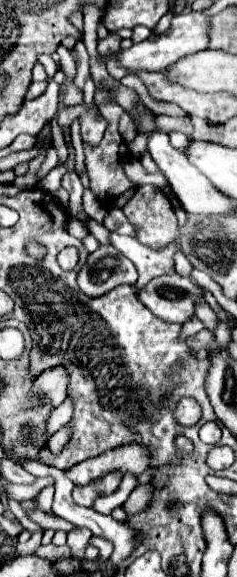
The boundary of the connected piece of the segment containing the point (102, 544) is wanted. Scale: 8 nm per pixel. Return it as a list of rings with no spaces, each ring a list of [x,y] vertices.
[[[92,536],[88,544],[92,544],[94,548],[98,548],[98,550],[100,550],[100,554],[104,554],[104,558],[106,558],[106,560],[112,556],[112,550],[114,550],[114,546],[112,546],[112,542],[110,542],[110,540],[106,540],[106,538],[100,538],[100,536]]]

